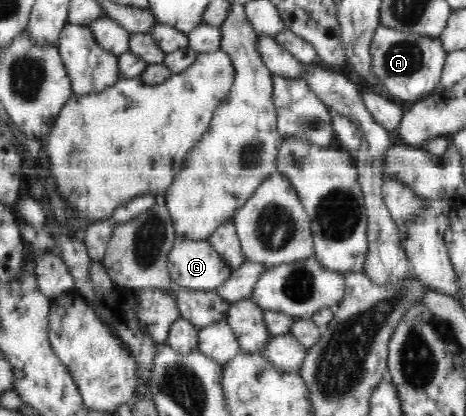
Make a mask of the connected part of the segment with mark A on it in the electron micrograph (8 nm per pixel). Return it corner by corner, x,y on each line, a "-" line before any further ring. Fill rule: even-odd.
383,24
378,25
370,47
372,73
376,79
382,79
384,89
390,91
392,97
402,101
424,99
430,91
437,91
441,81
443,66
447,53
443,49
441,37
423,38
412,32
387,30

